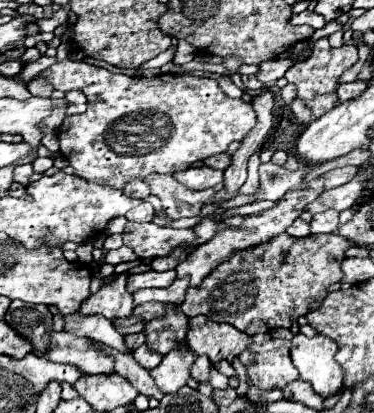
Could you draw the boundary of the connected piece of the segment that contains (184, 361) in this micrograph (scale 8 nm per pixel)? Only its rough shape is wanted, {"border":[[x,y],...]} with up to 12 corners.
{"border":[[173,349],[149,375],[161,393],[189,379],[193,353]]}

